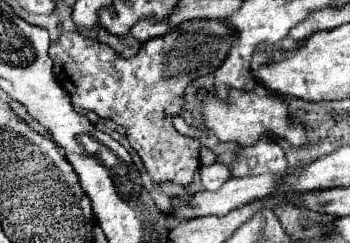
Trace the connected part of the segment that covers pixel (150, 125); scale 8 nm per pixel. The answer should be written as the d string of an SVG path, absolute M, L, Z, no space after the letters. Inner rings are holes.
M222 19L190 21L168 35L146 41L138 55L122 59L108 45L80 33L62 33L50 57L60 85L70 93L72 105L112 119L126 129L130 147L140 155L148 175L160 181L188 185L200 167L196 139L180 135L168 117L182 109L182 93L190 79L212 73L230 49L230 29Z

